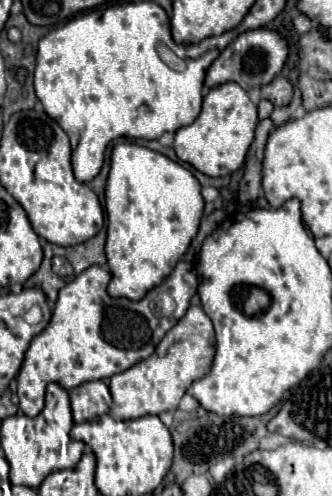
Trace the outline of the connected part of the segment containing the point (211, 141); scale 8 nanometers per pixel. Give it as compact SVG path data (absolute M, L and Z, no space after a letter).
M220 84L220 88L212 88L204 96L200 116L176 132L174 152L180 160L208 176L226 176L244 164L246 152L254 140L256 124L256 104L248 98L246 90L238 84Z

